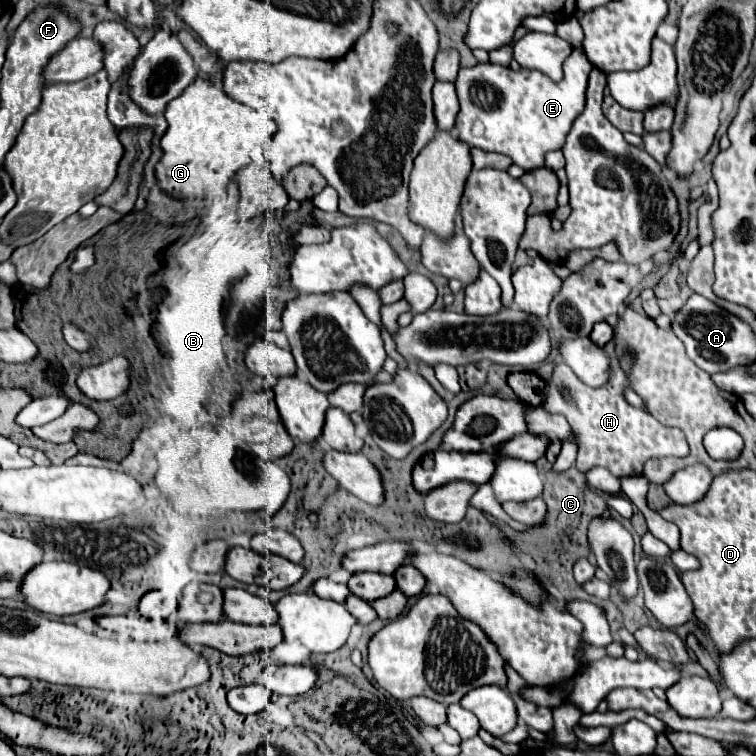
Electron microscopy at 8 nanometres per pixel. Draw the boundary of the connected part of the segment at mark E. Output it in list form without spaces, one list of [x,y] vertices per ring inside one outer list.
[[[574,49],[564,61],[564,77],[558,83],[538,71],[512,71],[510,67],[492,63],[462,67],[454,81],[460,101],[454,133],[468,147],[508,155],[524,171],[538,169],[544,165],[546,151],[564,145],[572,121],[582,113],[590,69],[592,63],[586,59],[582,49]]]

